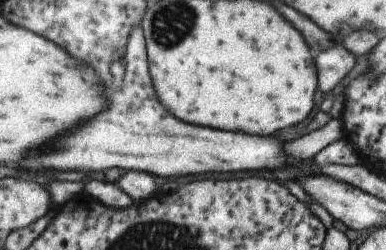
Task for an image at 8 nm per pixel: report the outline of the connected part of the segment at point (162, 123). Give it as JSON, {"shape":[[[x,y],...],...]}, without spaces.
{"shape":[[[140,23],[132,27],[126,45],[124,47],[125,65],[122,85],[118,91],[108,93],[106,109],[100,115],[94,115],[88,119],[88,123],[80,123],[80,127],[74,127],[72,131],[66,131],[56,139],[56,147],[48,147],[48,151],[40,151],[36,155],[30,155],[28,159],[20,159],[18,167],[28,173],[62,173],[62,171],[74,171],[74,173],[94,173],[104,169],[134,169],[142,173],[150,173],[156,177],[186,177],[186,175],[202,175],[202,173],[244,173],[244,171],[278,171],[286,165],[286,151],[284,141],[276,137],[254,137],[244,133],[226,133],[216,131],[210,127],[198,127],[184,121],[174,119],[170,113],[166,113],[160,103],[156,103],[152,83],[147,67],[144,36]]]}

